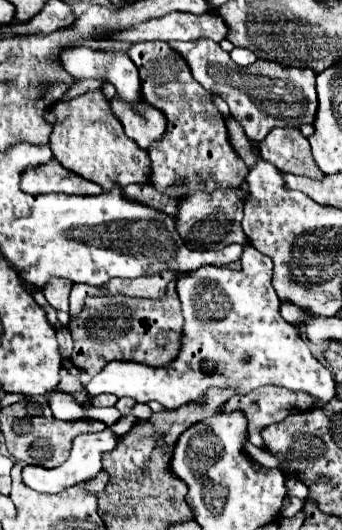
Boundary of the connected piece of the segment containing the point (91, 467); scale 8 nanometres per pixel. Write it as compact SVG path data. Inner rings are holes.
M105 428L103 432L97 432L97 434L81 434L75 438L71 456L67 458L65 464L51 468L51 470L47 470L43 466L23 466L23 482L29 484L29 488L33 488L35 492L57 494L69 486L81 484L83 480L93 480L95 474L101 470L101 456L105 452L113 450L117 444L119 444L119 436L115 436L109 428Z

